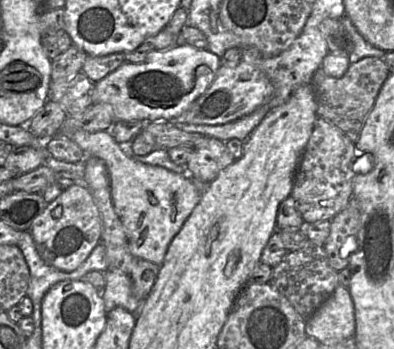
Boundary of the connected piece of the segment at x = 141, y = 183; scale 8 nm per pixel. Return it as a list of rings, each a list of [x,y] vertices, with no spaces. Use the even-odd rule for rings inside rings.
[[[63,126],[55,136],[58,135],[66,135],[74,141],[85,152],[85,158],[94,156],[104,161],[109,173],[113,206],[123,225],[130,253],[135,258],[160,266],[172,239],[201,198],[201,192],[192,179],[183,173],[134,159],[134,154],[124,152],[109,131],[64,131]]]

